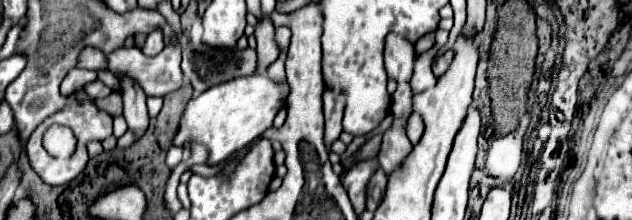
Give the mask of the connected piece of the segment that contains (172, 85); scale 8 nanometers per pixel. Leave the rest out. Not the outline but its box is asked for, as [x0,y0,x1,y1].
[107,47,183,95]

